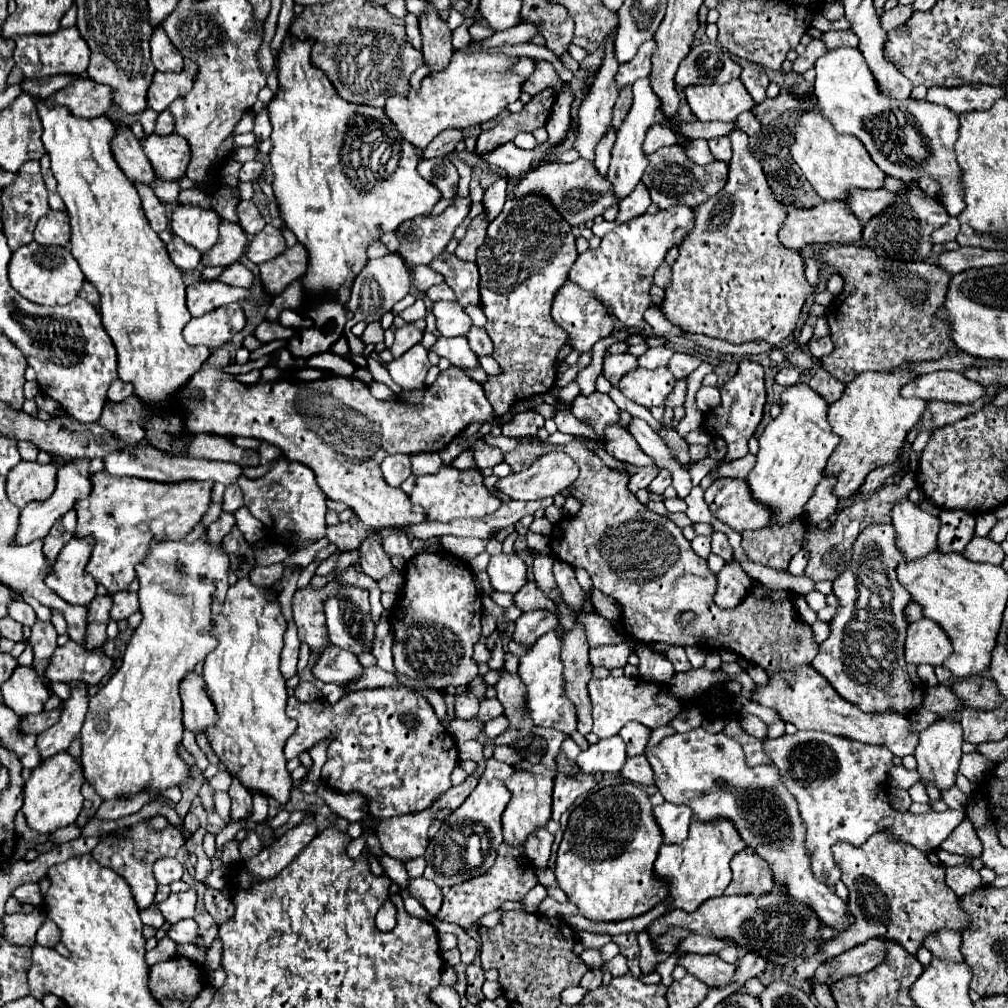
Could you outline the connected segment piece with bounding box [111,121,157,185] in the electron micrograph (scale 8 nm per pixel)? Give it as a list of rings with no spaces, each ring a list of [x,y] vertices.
[[[117,121],[119,129],[117,129],[117,137],[113,139],[111,147],[113,147],[113,155],[115,161],[119,163],[121,171],[133,181],[133,183],[143,183],[143,185],[151,185],[153,181],[157,181],[157,175],[153,173],[153,167],[149,163],[149,159],[143,153],[141,141],[137,141],[137,137],[131,133],[129,127],[121,125]]]

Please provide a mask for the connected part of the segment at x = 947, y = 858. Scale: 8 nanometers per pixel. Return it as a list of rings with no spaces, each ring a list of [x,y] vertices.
[[[939,849],[937,851],[937,855],[939,855],[939,859],[945,863],[945,865],[969,865],[969,857],[965,857],[965,861],[959,857],[959,855],[949,855],[947,851],[943,851],[943,849]]]

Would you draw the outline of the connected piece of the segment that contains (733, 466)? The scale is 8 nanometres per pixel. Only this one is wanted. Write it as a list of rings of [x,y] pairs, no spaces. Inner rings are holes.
[[[747,453],[745,457],[735,459],[735,461],[721,461],[709,475],[713,479],[721,479],[721,477],[747,477],[753,467],[755,467],[755,455]]]

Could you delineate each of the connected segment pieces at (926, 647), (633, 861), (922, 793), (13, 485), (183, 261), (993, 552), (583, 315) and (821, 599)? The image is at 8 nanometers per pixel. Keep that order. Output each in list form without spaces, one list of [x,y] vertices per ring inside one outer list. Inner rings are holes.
[[[921,619],[911,623],[905,639],[907,663],[913,663],[913,665],[929,663],[937,667],[937,665],[943,665],[943,661],[951,653],[953,653],[951,639],[935,621]]]
[[[633,783],[603,787],[591,793],[569,815],[563,841],[557,851],[555,877],[569,901],[579,907],[579,913],[593,921],[623,921],[651,911],[657,903],[669,897],[669,883],[655,875],[655,859],[663,843],[661,827],[653,817],[653,807],[645,789]]]
[[[923,783],[919,785],[911,785],[909,787],[909,795],[911,795],[911,799],[913,801],[917,801],[917,803],[929,803],[931,799],[929,799],[929,795],[927,795],[927,791],[925,791],[925,787],[923,787]]]
[[[19,461],[7,475],[9,501],[23,509],[29,501],[47,499],[55,491],[55,475],[55,463],[41,465],[37,461]]]
[[[177,237],[167,245],[167,251],[175,267],[179,267],[181,271],[195,271],[197,265],[201,263],[201,255],[197,255],[193,247],[185,247],[185,243],[181,243],[181,239]]]
[[[973,537],[973,539],[967,543],[963,555],[965,555],[967,559],[971,559],[971,561],[991,563],[991,565],[1001,565],[1001,561],[1003,561],[1003,557],[1005,557],[1001,545],[995,543],[995,541],[991,541],[989,537]]]
[[[565,283],[565,287],[561,287],[561,291],[557,293],[551,315],[553,315],[555,323],[567,331],[569,343],[577,353],[593,351],[593,345],[599,339],[605,339],[613,333],[613,319],[609,315],[609,311],[605,311],[605,307],[601,307],[597,303],[597,299],[593,299],[593,295],[585,295],[585,291],[581,291],[581,287],[573,287],[571,283]]]
[[[811,591],[811,593],[807,593],[807,595],[805,595],[805,601],[807,601],[807,605],[809,605],[813,611],[819,611],[819,609],[823,609],[823,607],[827,605],[825,595],[819,593],[819,591]]]

